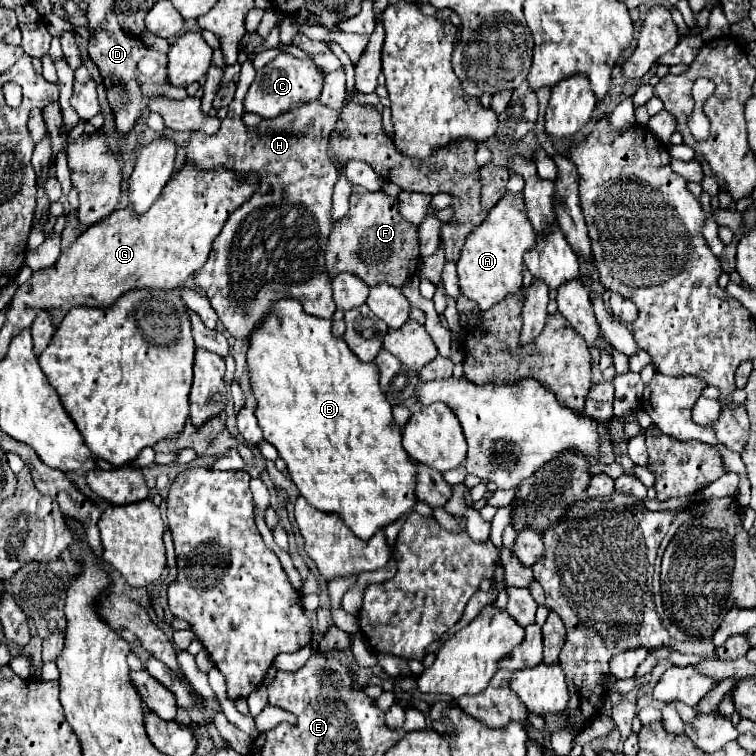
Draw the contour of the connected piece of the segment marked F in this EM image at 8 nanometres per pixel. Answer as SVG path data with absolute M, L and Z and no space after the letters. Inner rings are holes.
M360 185L352 187L350 211L346 217L332 225L332 233L326 247L326 271L330 277L338 273L354 273L368 287L378 283L390 283L402 287L418 269L420 261L420 239L418 225L402 219L398 199L384 191L366 191Z

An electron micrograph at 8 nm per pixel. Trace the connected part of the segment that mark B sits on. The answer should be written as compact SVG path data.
M296 299L274 301L270 313L264 319L260 319L258 325L250 333L246 361L248 361L248 371L250 371L250 387L252 387L252 393L254 393L254 399L256 399L256 411L254 411L254 415L258 417L258 425L260 425L260 429L264 433L264 439L278 449L278 455L286 461L288 473L290 473L292 481L296 483L300 495L312 507L316 507L320 511L328 511L328 513L338 513L342 517L342 521L352 529L352 533L358 535L362 541L368 541L378 529L390 525L400 515L406 515L406 513L412 511L412 507L416 503L416 493L414 493L416 469L414 469L414 463L410 461L410 457L406 455L406 451L402 447L400 427L394 423L394 419L392 419L392 407L386 401L386 397L382 395L382 389L378 385L378 367L374 363L360 361L346 347L346 341L342 337L334 337L332 335L332 321L306 315L304 309L302 309L302 305Z

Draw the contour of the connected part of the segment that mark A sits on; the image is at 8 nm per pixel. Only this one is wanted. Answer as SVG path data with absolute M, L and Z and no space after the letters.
M506 193L486 215L482 225L478 225L464 241L464 247L460 251L460 259L456 261L458 267L458 287L460 293L472 301L478 303L482 311L488 311L492 305L500 303L508 293L518 293L522 289L522 255L534 247L536 233L526 217L522 193Z

